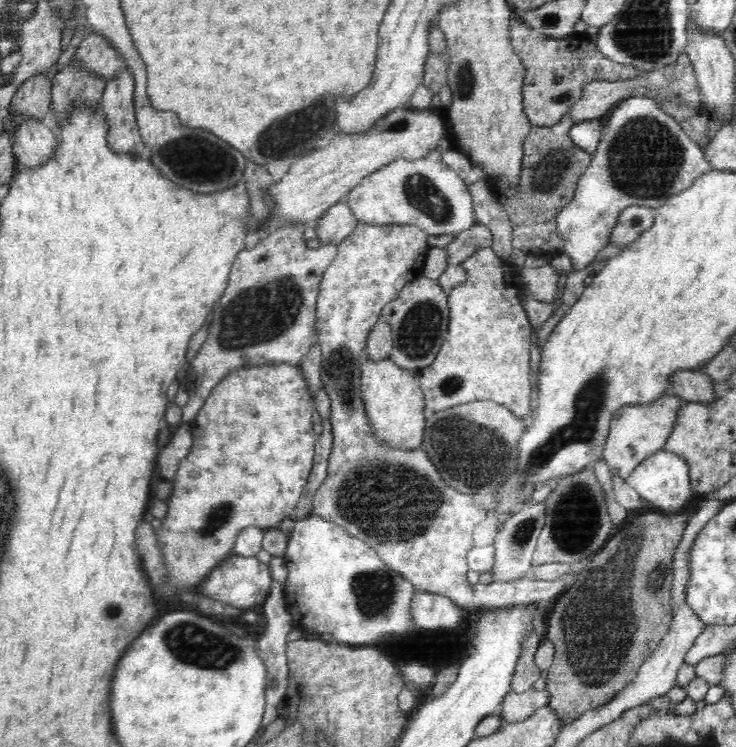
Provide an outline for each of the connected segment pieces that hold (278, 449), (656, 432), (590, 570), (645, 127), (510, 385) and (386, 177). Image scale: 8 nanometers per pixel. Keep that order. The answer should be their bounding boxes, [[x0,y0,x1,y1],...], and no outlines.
[[154,363,318,596],[602,394,686,479],[545,497,699,724],[555,97,714,270],[418,248,534,417],[340,157,477,236]]

